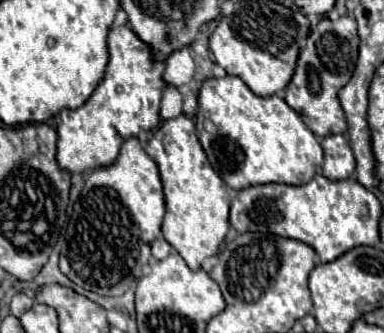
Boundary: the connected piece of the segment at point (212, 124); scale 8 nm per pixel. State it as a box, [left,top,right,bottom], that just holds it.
[195,75,323,191]

